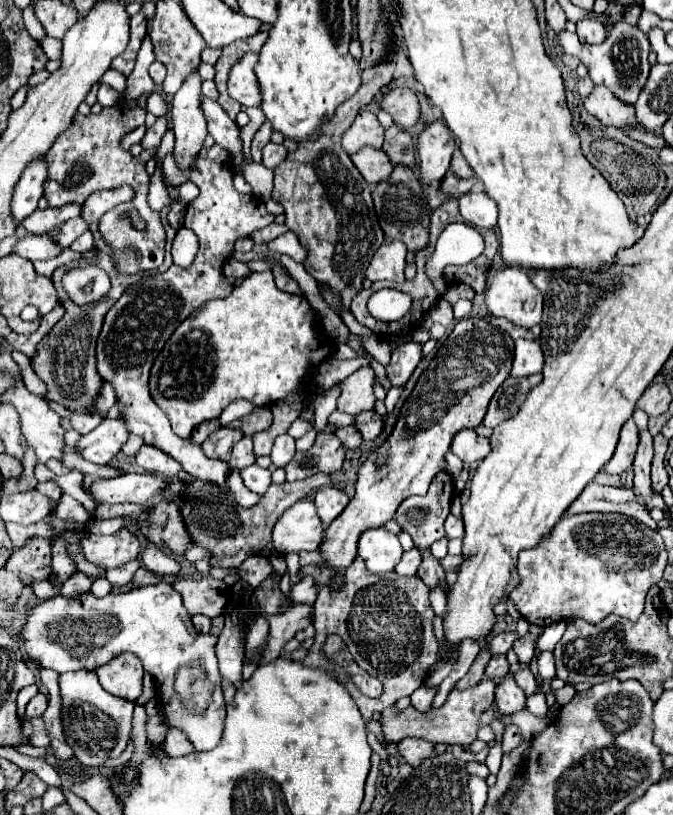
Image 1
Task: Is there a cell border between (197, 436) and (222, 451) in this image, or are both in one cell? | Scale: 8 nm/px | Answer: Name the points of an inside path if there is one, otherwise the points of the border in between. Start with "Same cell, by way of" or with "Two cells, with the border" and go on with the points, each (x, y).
Two cells, with the border (201, 446), (211, 433), (214, 433), (222, 426)

